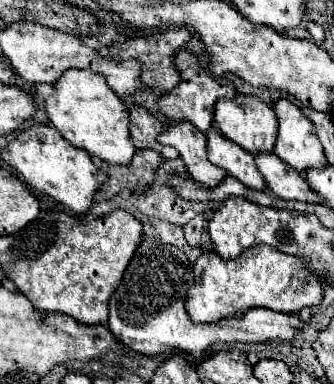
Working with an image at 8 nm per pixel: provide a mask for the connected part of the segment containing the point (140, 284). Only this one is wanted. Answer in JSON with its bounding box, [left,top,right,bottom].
[109,238,303,356]

